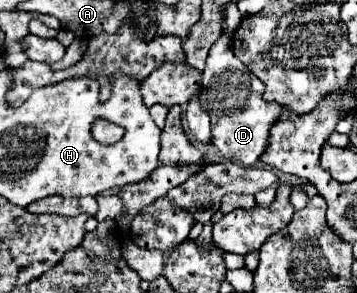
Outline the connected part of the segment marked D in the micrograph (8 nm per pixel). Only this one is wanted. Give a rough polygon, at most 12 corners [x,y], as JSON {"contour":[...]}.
{"contour":[[222,34],[200,102],[214,146],[256,166],[282,106]]}

